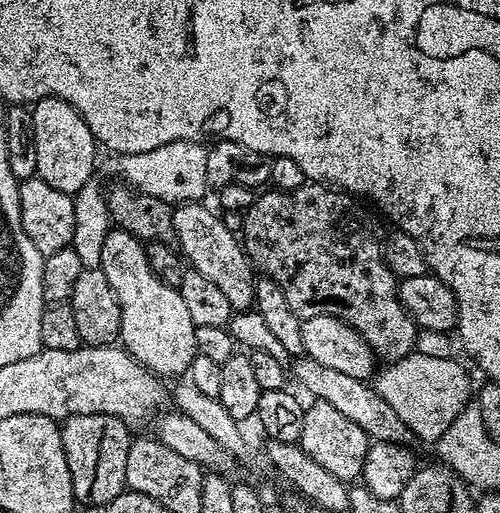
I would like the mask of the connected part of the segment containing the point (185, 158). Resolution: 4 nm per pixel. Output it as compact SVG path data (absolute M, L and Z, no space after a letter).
M176 141L135 155L123 153L116 158L121 176L118 178L138 194L146 193L168 203L200 202L211 189L207 179L208 154L208 148L199 141Z

